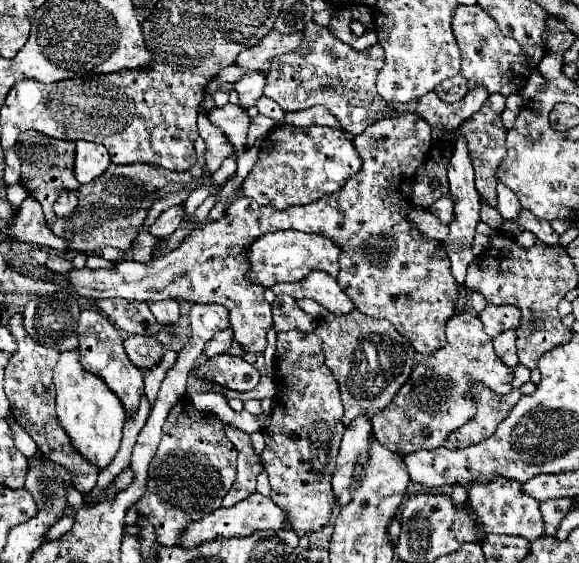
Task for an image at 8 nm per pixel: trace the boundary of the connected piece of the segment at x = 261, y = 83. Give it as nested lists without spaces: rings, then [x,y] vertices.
[[[256,70],[256,72],[250,72],[246,74],[244,78],[240,78],[236,82],[236,92],[240,96],[240,106],[254,106],[256,100],[264,94],[264,86],[266,86],[266,74]]]

